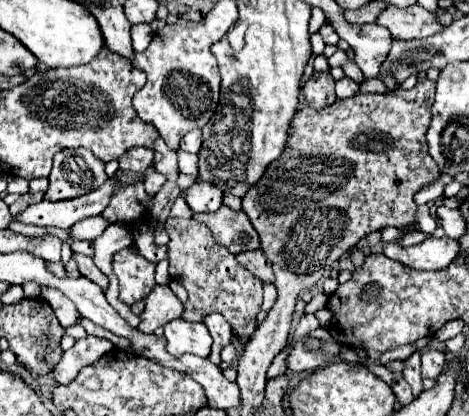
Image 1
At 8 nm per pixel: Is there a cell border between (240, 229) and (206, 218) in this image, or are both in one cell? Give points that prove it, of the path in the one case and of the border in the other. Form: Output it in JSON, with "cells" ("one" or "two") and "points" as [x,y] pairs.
{"cells":"one","points":[[223,223]]}

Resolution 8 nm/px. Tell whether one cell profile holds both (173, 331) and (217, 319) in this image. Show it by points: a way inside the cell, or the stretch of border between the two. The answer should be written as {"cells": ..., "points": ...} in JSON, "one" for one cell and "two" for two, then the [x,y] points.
{"cells":"two","points":[[203,322],[208,327],[209,333],[212,335],[213,338],[211,352],[208,357]]}

